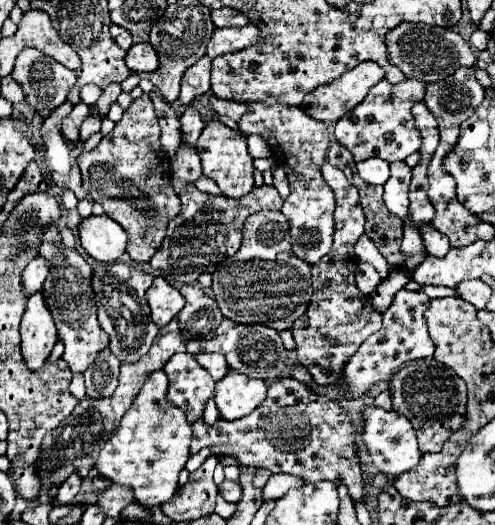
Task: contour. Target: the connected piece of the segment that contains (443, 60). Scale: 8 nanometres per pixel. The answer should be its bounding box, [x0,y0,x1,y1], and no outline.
[385,22,475,82]

